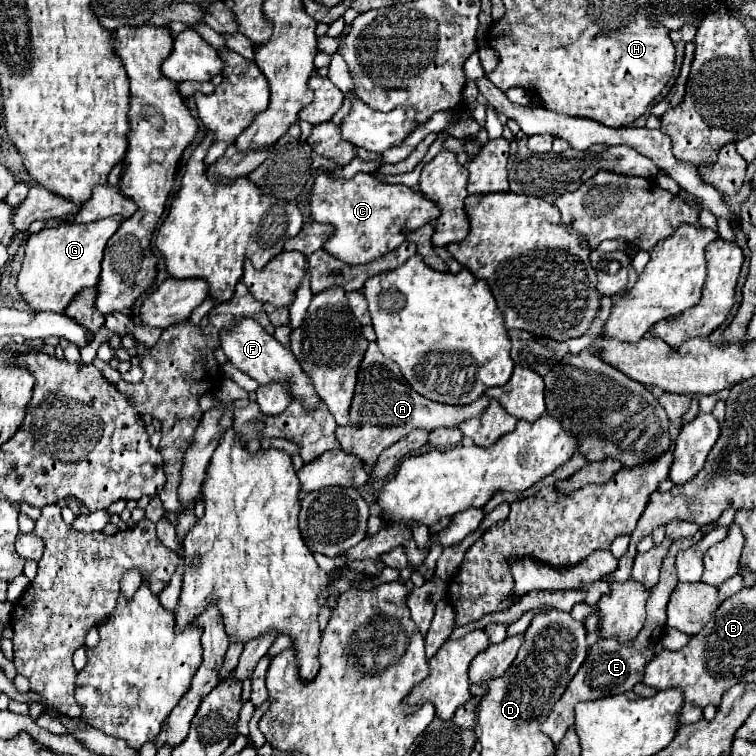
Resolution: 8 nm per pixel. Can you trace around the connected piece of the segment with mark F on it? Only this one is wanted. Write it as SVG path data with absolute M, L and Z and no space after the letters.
M241 318L241 320L235 322L235 330L221 330L219 338L221 338L221 348L225 350L225 356L233 362L233 366L237 366L241 372L249 374L259 384L289 380L293 396L303 400L307 408L313 408L313 406L319 404L319 396L315 394L315 390L311 386L311 380L301 370L295 356L287 348L283 348L269 332L265 332L263 326L257 320Z

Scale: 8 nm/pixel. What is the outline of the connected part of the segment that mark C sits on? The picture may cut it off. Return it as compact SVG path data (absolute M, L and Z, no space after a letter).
M359 172L353 178L319 174L313 184L311 210L317 222L337 228L323 248L347 264L367 264L395 250L405 240L407 230L415 230L439 216L439 206L423 192L411 190L405 184L381 182L367 172Z

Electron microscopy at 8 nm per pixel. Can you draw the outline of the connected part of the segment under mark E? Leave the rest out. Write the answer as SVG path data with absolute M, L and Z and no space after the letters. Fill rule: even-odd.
M697 532L691 538L681 538L681 540L673 540L667 556L663 558L663 568L661 568L661 578L659 582L651 588L651 596L647 600L647 620L643 624L643 628L639 630L639 634L635 636L635 640L621 644L617 638L599 638L589 650L587 650L587 658L583 662L583 666L579 668L579 672L573 676L573 680L569 682L565 694L561 696L561 700L553 706L547 722L543 722L543 732L555 742L559 744L561 738L565 736L565 732L573 726L573 708L579 702L587 702L587 700L599 700L605 696L613 696L619 692L629 692L637 682L643 680L643 670L645 664L655 656L655 642L659 640L663 628L665 628L665 608L669 602L669 596L673 592L673 588L677 586L677 576L675 576L675 556L679 550L689 548L691 544L695 544L699 538L703 538L703 532Z

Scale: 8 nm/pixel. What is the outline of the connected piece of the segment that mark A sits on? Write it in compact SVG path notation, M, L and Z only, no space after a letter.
M369 342L369 348L363 356L363 362L361 362L359 374L357 374L355 396L353 396L353 404L351 404L351 412L349 412L351 424L339 426L335 436L341 442L343 450L357 454L359 458L363 458L365 464L373 466L377 462L379 454L387 446L395 444L399 438L407 436L411 430L415 430L415 428L425 428L425 430L455 428L455 426L459 426L459 422L463 422L467 418L481 416L487 406L489 406L487 396L481 396L479 400L475 400L473 404L467 404L467 406L447 406L447 404L439 404L429 398L423 398L409 386L409 382L403 378L403 374L399 370L399 366L393 360L385 358L379 352L375 342Z

